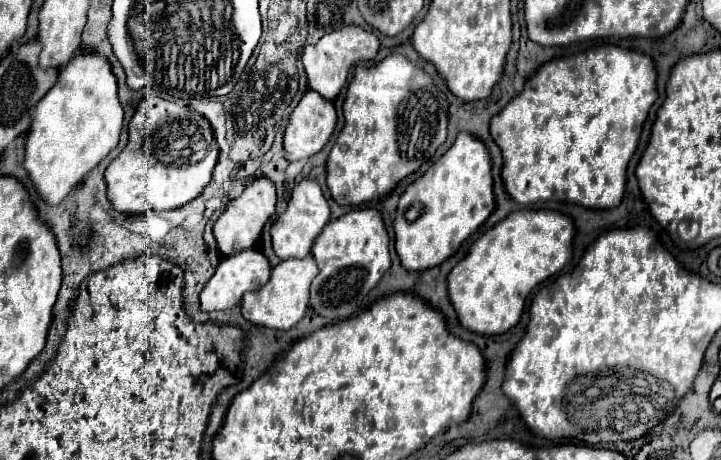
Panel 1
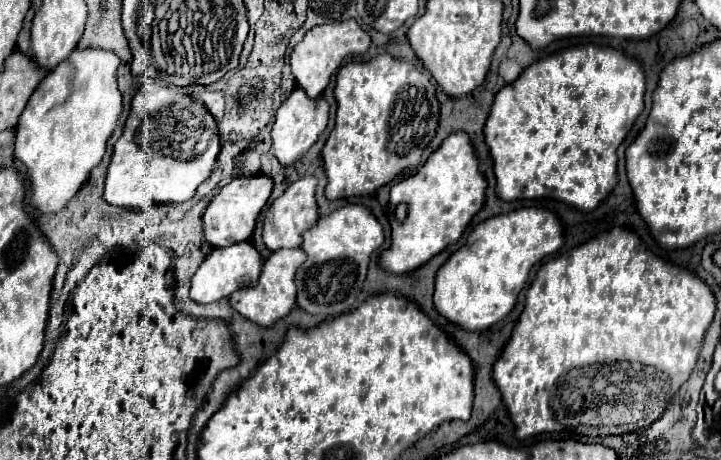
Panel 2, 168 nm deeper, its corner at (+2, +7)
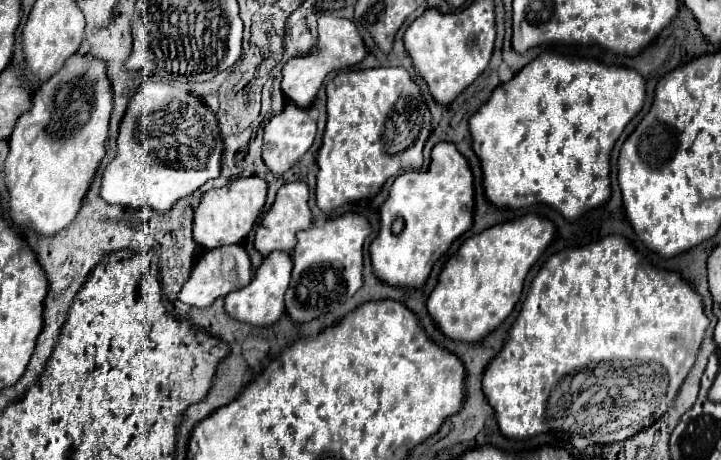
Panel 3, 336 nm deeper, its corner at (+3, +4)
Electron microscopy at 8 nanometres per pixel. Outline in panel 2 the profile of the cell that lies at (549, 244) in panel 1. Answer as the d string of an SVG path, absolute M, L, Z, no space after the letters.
M518 208L480 222L468 234L466 244L438 270L434 292L436 310L450 322L472 332L494 326L514 308L530 268L546 256L556 254L562 244L562 222L546 208Z

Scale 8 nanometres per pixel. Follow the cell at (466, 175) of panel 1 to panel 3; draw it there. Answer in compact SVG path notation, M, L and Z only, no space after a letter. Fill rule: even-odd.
M439 143L431 149L427 171L409 171L399 175L387 201L381 205L381 229L371 241L371 265L375 277L387 285L421 287L433 263L447 253L451 243L473 225L473 173L467 159L453 143ZM401 217L405 227L399 235L391 233L391 223Z

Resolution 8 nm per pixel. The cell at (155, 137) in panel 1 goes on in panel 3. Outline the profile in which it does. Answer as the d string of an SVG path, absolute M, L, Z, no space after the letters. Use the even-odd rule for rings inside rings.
M143 81L121 121L117 155L103 173L101 197L113 205L149 207L159 213L169 211L177 199L187 197L205 181L219 177L223 141L217 131L213 111L199 97L161 81ZM137 127L145 127L145 141L141 135L135 135ZM197 127L199 131L203 129L203 133L199 133ZM207 133L213 135L213 139L207 137Z

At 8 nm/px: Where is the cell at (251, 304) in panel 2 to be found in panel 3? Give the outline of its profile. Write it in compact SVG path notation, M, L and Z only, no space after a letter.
M273 251L269 253L261 267L255 271L253 281L239 291L233 291L225 297L225 311L229 317L237 319L237 321L245 321L251 325L259 325L259 327L267 327L273 325L275 321L279 321L279 317L285 313L285 303L283 303L283 295L289 287L289 279L291 279L291 269L293 269L293 261L289 253L283 251Z

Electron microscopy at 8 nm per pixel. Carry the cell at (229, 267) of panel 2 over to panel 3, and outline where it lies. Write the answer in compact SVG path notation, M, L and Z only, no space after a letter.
M223 245L207 251L193 267L191 277L179 291L179 301L193 307L209 307L217 297L225 297L231 291L247 287L251 281L251 261L241 245Z

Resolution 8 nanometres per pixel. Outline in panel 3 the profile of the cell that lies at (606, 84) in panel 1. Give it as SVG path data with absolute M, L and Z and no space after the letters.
M541 53L525 65L509 83L499 85L487 103L469 119L473 151L481 161L483 187L495 207L527 207L545 203L563 213L565 219L579 219L585 211L603 205L611 197L609 155L625 125L641 111L645 101L645 79L625 67L603 65L595 59L571 59L555 53Z

